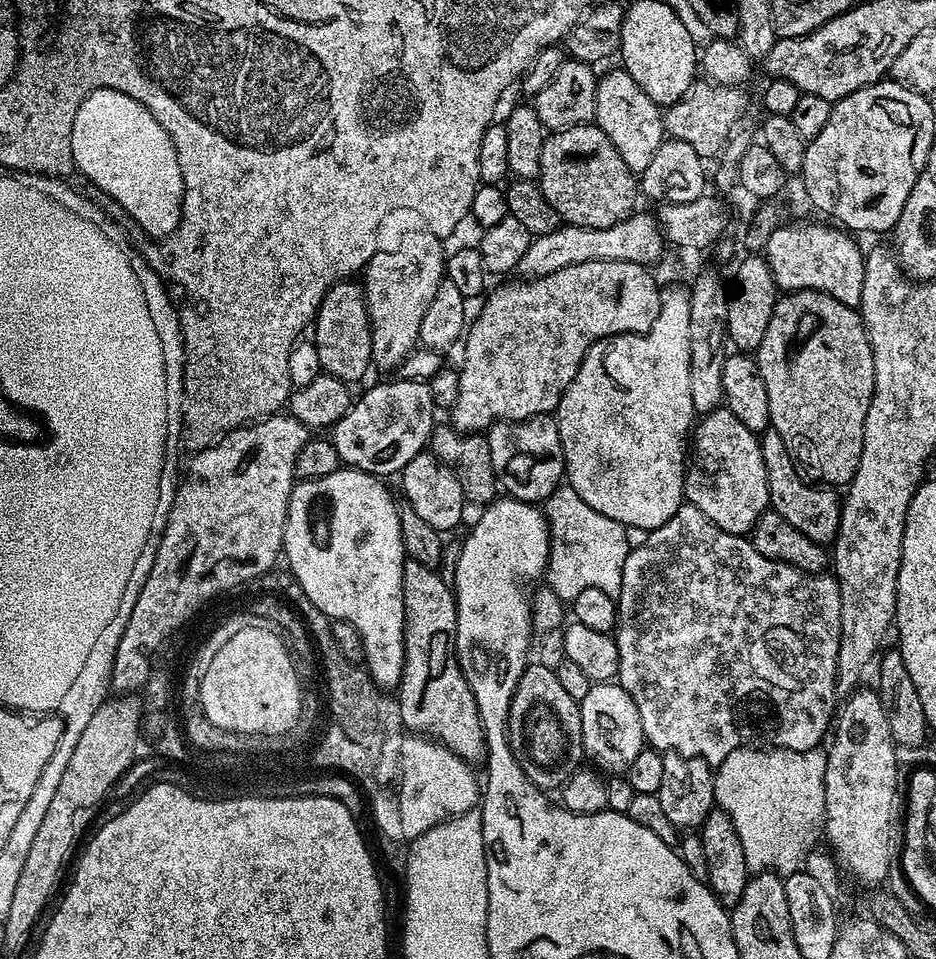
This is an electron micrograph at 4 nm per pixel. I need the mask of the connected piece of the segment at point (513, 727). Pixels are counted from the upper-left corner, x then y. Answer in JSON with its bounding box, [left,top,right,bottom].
[508,662,586,790]

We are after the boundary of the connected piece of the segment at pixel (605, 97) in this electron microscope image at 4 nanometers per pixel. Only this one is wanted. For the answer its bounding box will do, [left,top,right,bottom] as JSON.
[595,68,665,174]

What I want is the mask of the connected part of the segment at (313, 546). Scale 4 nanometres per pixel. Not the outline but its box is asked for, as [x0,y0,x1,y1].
[282,466,406,690]

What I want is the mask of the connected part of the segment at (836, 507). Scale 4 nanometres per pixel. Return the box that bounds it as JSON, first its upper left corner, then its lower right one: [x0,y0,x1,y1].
[760,430,842,546]

